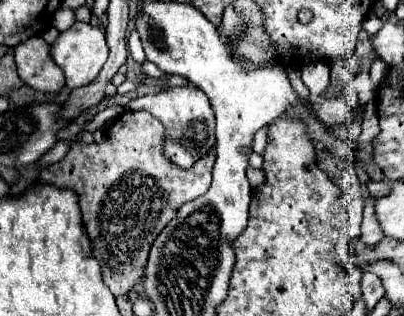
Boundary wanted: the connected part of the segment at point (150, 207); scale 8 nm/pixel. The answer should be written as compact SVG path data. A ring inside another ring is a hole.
M125 110L111 122L99 144L73 142L63 162L47 166L39 176L41 182L77 192L93 254L103 268L105 284L115 296L127 294L143 276L153 240L175 218L177 210L185 202L205 194L209 188L215 148L197 160L193 168L183 170L165 156L163 146L165 128L155 116L145 110Z

